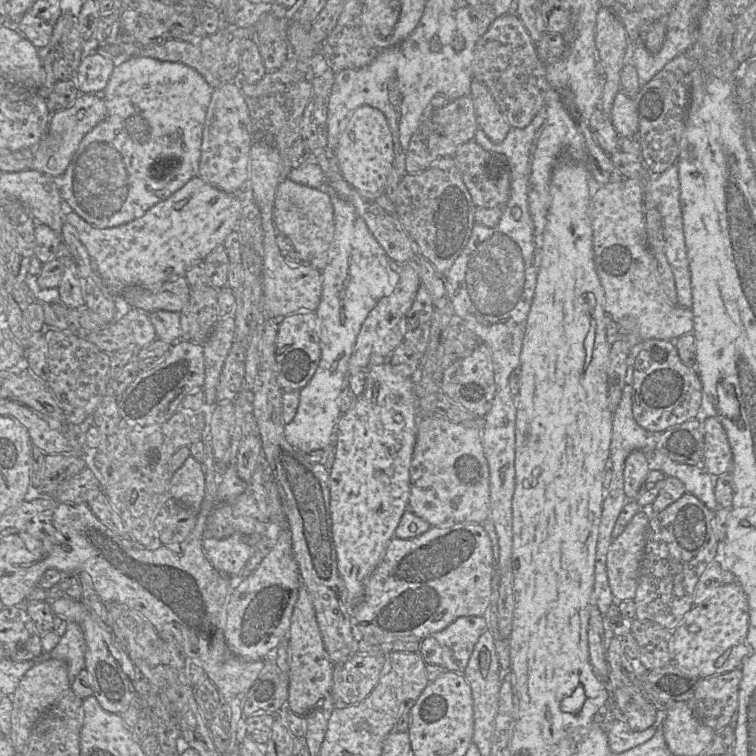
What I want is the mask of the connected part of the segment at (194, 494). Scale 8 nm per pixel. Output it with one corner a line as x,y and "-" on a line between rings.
189,456
171,477
169,497
177,500
191,511
197,512
205,496
205,473
203,463

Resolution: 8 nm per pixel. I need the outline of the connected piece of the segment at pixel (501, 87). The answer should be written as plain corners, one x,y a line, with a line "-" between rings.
515,13
493,21
476,43
473,78
483,83
511,127
525,128
542,108
550,85
546,68
539,58
536,45

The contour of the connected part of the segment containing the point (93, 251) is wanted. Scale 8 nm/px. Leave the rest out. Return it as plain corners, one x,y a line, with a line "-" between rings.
198,175
169,198
149,209
141,218
112,228
99,229
89,225
62,200
64,222
68,222
75,228
79,240
90,256
95,271
113,294
121,294
124,288
132,285
157,290
163,283
184,276
193,264
204,260
215,248
223,245
233,230
237,230
242,206
243,200
240,195
221,191

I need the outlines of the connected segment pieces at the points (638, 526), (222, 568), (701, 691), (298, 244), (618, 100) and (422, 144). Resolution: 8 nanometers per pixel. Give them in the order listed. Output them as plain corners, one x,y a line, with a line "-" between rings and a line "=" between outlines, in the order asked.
641,510
632,517
623,532
611,541
606,556
606,570
614,601
633,600
636,595
641,563
647,542
647,528
651,516
=
241,534
225,539
203,538
202,547
212,566
229,577
240,575
254,552
247,536
=
741,669
699,679
688,706
707,727
718,732
728,726
738,707
=
283,179
275,196
273,222
277,233
287,236
292,241
294,250
300,254
305,264
321,272
324,270
335,233
334,209
326,190
=
620,89
615,96
610,118
620,138
636,136
639,120
634,96
630,96
=
470,94
450,101
441,108
429,107
411,137
406,155
406,173
420,173
443,157
453,157
462,144
474,139
478,128

